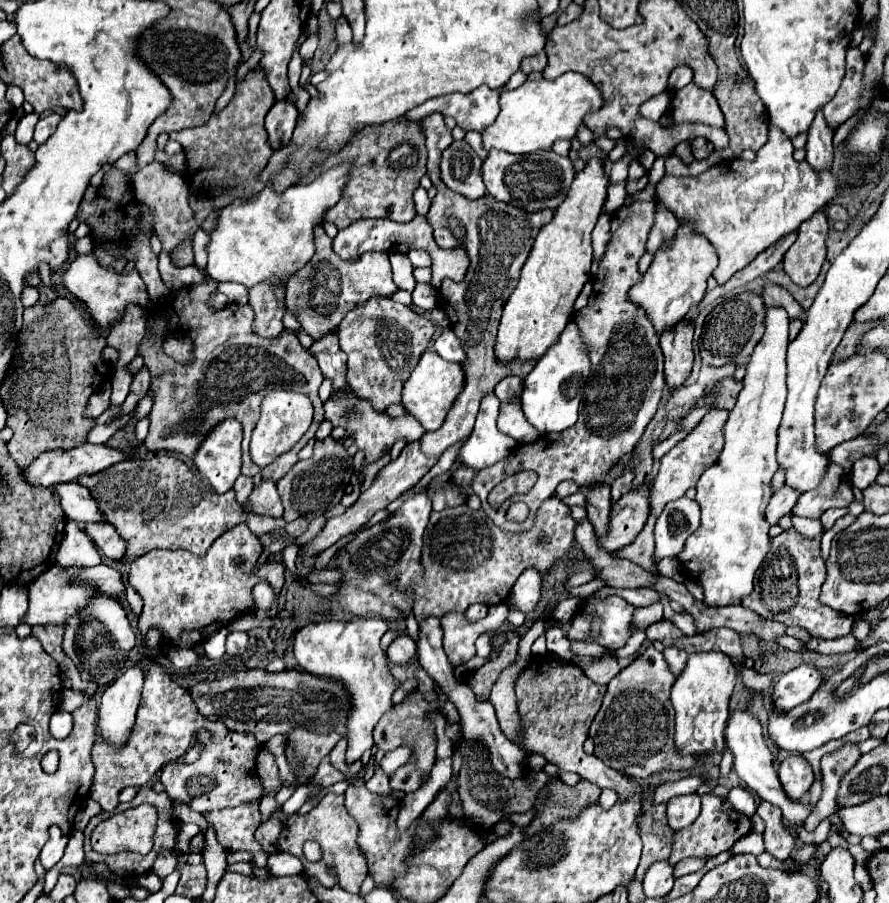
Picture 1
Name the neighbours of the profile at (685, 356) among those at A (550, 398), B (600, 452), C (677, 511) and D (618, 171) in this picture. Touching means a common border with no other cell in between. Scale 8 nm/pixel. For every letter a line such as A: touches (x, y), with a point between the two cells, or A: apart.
A: apart
B: touches (663, 362)
C: apart
D: apart

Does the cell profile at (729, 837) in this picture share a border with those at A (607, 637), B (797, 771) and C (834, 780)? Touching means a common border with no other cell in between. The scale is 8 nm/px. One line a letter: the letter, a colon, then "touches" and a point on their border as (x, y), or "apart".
A: apart
B: apart
C: apart

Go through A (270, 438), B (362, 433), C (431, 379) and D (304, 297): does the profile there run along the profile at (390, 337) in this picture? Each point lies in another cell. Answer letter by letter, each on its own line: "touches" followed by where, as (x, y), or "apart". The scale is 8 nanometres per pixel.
A: apart
B: touches (366, 398)
C: touches (410, 373)
D: touches (359, 304)

